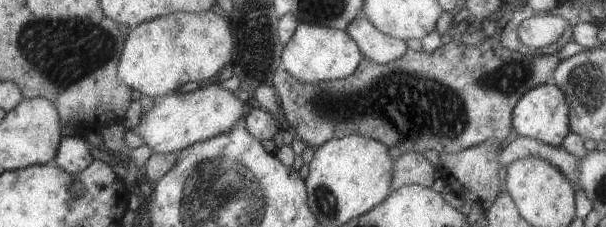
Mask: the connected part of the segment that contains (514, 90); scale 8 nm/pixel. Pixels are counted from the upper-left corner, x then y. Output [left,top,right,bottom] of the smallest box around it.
[272,17,561,154]

